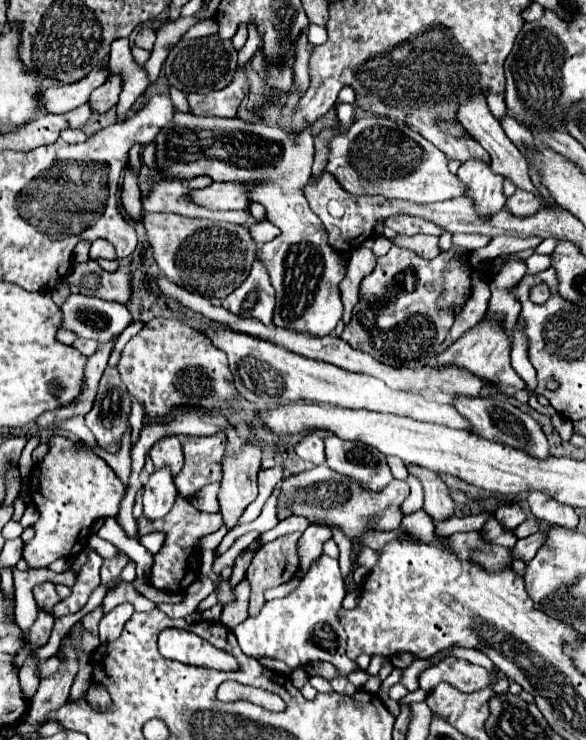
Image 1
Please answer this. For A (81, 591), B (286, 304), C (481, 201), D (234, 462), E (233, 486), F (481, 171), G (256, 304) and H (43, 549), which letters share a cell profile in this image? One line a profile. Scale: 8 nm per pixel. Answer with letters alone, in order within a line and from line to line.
A
B
C F
D E
G
H

